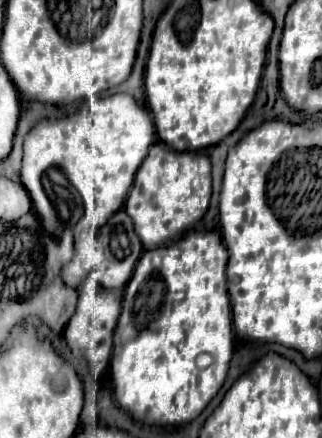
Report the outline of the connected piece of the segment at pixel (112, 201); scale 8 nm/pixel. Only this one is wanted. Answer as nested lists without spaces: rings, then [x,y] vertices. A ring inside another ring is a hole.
[[[113,94],[107,98],[91,100],[91,108],[83,106],[77,114],[69,114],[61,120],[41,120],[25,138],[23,144],[23,168],[21,168],[21,182],[31,194],[33,206],[37,216],[41,218],[43,228],[47,234],[59,238],[64,230],[64,223],[48,198],[41,176],[47,168],[57,166],[67,174],[67,180],[79,190],[83,198],[84,215],[74,227],[74,254],[77,270],[75,282],[93,280],[99,284],[99,276],[107,266],[107,245],[96,243],[95,237],[103,222],[111,218],[121,206],[133,186],[135,172],[139,170],[143,158],[149,152],[149,146],[155,144],[155,126],[151,114],[141,108],[129,94]],[[97,258],[97,264],[87,266],[85,262]],[[81,262],[81,264],[79,264]],[[81,266],[81,268],[79,268]]]

